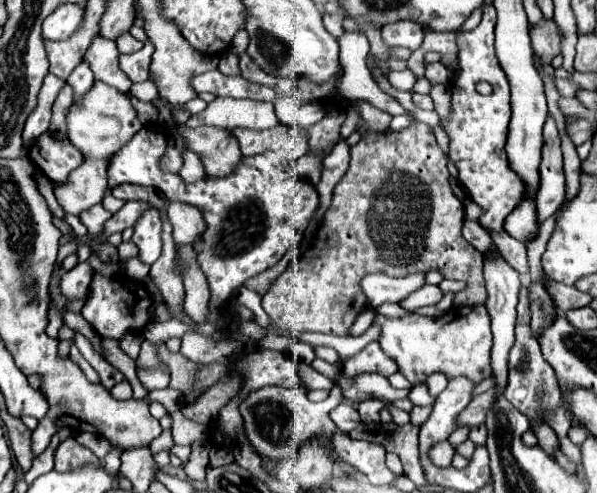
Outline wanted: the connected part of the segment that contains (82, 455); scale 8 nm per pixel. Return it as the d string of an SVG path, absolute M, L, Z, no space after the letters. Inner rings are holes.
M73 437L65 439L55 451L55 469L57 471L73 471L85 465L101 465L101 461L83 445L79 445Z

